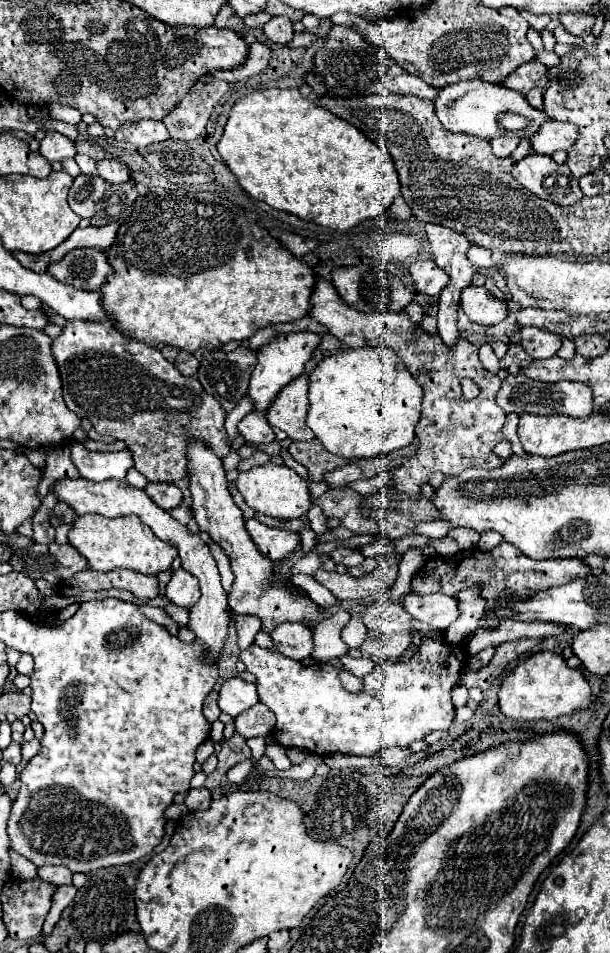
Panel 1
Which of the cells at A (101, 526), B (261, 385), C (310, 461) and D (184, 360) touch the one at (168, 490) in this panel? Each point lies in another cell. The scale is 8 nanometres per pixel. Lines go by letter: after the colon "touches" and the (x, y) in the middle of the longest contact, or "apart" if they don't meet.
A: apart
B: apart
C: apart
D: apart

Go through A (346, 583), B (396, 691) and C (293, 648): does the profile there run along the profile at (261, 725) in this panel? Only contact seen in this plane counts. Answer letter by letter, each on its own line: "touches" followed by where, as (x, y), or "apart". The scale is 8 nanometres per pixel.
A: apart
B: touches (272, 712)
C: apart

